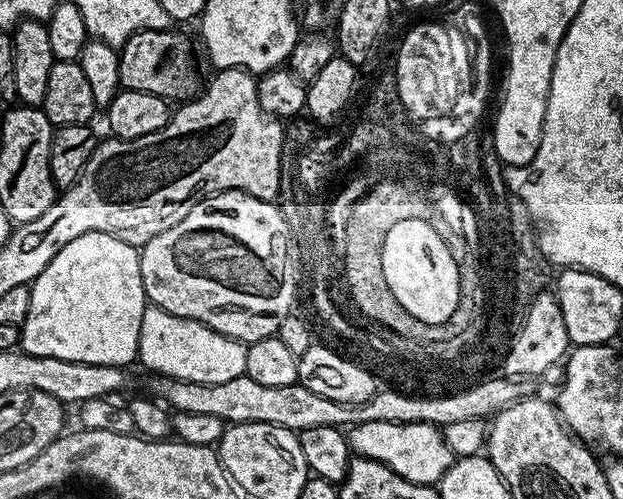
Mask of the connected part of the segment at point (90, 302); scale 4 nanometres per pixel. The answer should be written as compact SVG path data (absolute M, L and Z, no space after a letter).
M91 231L71 239L32 285L31 307L27 307L27 319L20 325L20 352L36 357L67 359L88 365L119 365L129 367L138 360L137 344L143 323L143 311L147 307L141 274L141 254L138 246L127 243L110 233Z

